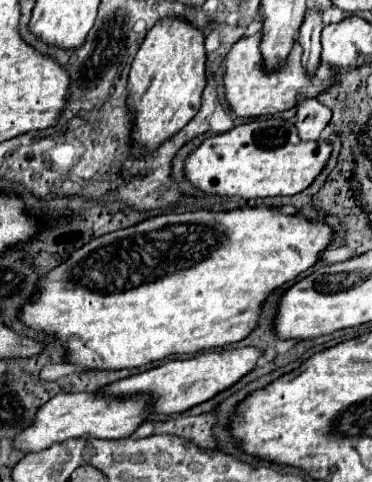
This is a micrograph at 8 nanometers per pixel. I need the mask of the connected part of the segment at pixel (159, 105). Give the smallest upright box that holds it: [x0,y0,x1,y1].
[128,16,206,154]

